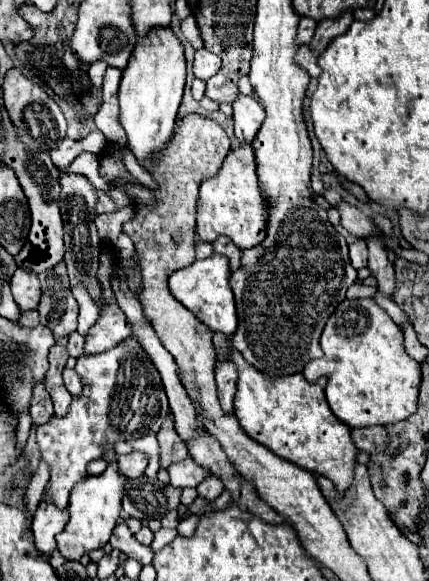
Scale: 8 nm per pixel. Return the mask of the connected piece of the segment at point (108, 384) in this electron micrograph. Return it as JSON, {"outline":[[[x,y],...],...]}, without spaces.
{"outline":[[[126,339],[106,353],[82,355],[76,363],[76,373],[80,373],[84,389],[72,399],[68,413],[64,417],[54,415],[36,429],[40,457],[50,467],[46,497],[58,509],[68,507],[70,491],[88,477],[86,467],[90,461],[102,459],[106,451],[114,449],[116,441],[158,433],[170,411],[160,375],[134,339]]]}

